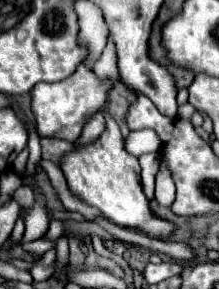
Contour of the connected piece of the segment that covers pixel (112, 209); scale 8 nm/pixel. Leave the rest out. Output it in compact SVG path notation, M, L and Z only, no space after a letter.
M110 116L108 126L100 134L100 138L92 144L76 146L70 152L66 152L60 158L60 168L68 180L70 190L90 206L96 206L102 212L102 216L110 218L112 222L120 226L138 228L150 236L168 236L172 232L174 226L170 222L160 220L150 212L148 198L144 196L140 184L138 158L124 150L124 138L120 134L120 128Z

